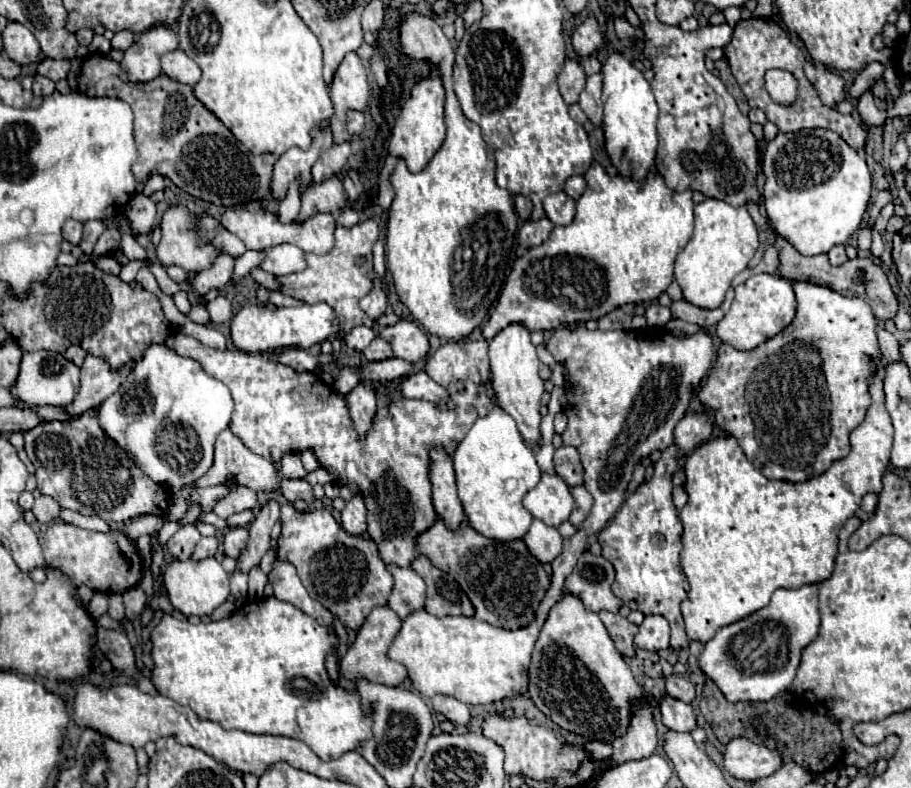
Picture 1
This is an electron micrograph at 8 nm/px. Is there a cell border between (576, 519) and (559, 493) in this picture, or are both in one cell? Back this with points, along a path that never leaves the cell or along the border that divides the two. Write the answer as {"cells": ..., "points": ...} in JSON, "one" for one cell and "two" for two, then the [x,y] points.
{"cells":"two","points":[[569,520],[569,517],[571,516],[571,513],[574,509],[574,499],[571,495],[571,492],[569,491],[570,486]]}

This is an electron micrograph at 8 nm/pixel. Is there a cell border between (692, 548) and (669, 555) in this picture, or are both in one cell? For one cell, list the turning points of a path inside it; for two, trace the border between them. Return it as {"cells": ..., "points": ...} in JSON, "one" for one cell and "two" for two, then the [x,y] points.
{"cells":"two","points":[[680,511],[679,515],[683,524],[680,564],[687,576],[690,587],[689,596],[681,603],[680,612],[683,616],[686,633]]}

